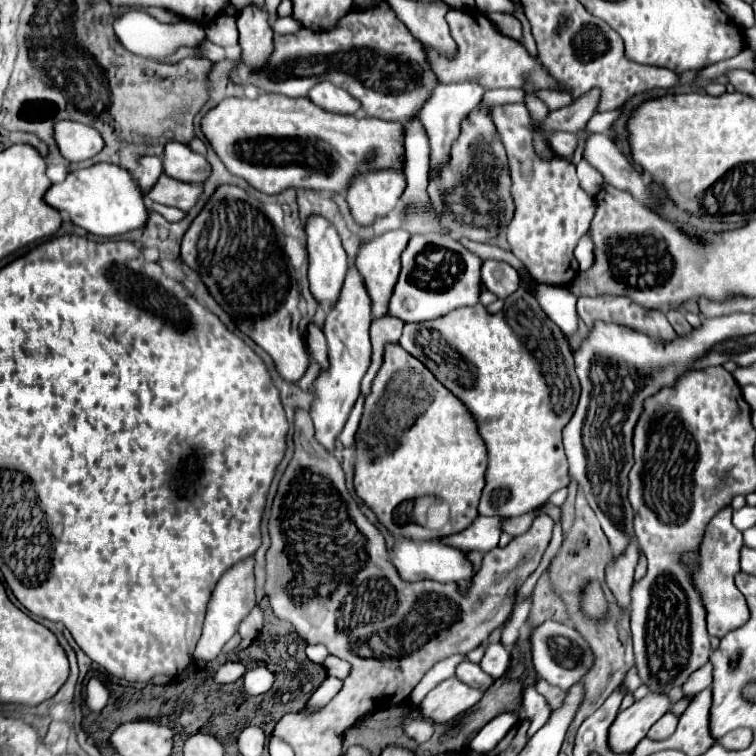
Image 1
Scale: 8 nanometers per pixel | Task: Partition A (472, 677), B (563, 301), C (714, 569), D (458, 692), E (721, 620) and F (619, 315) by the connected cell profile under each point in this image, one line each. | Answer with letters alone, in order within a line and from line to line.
A
B
C E
D
F

